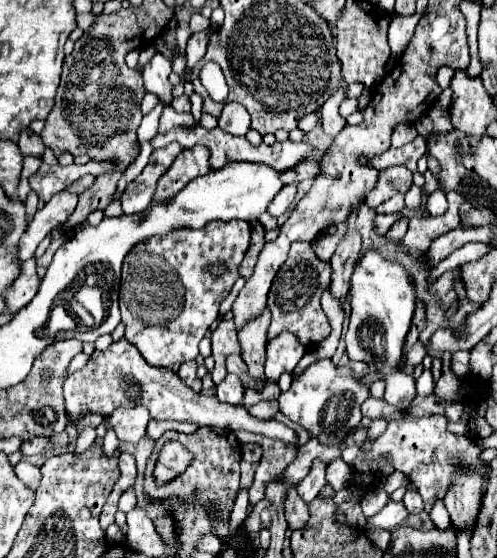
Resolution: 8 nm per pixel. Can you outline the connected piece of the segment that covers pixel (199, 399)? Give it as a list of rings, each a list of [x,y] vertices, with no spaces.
[[[126,340],[112,342],[112,346],[104,352],[94,352],[82,370],[72,372],[64,382],[64,398],[70,418],[80,418],[86,410],[110,414],[118,406],[142,404],[150,410],[150,416],[154,420],[178,420],[178,422],[194,422],[198,426],[210,426],[210,428],[250,430],[256,434],[264,434],[268,438],[278,438],[282,442],[296,444],[296,434],[288,426],[276,420],[258,420],[250,416],[242,406],[224,404],[218,402],[216,396],[194,392],[178,378],[174,370],[150,366],[140,356],[140,352]]]

